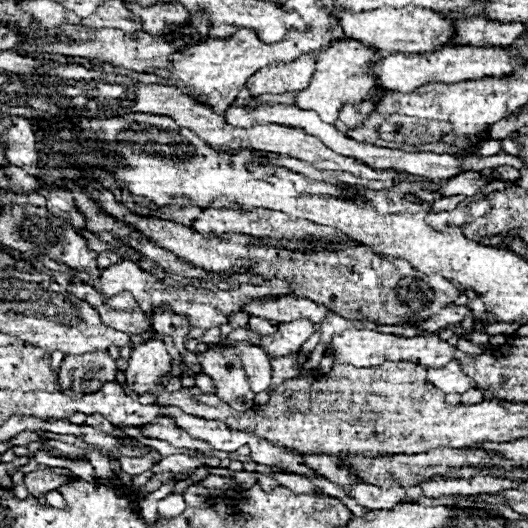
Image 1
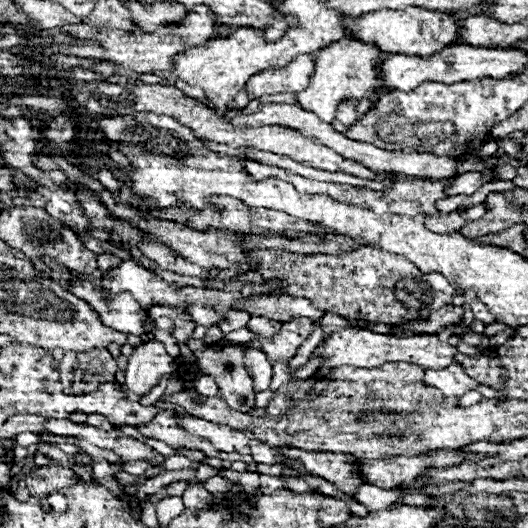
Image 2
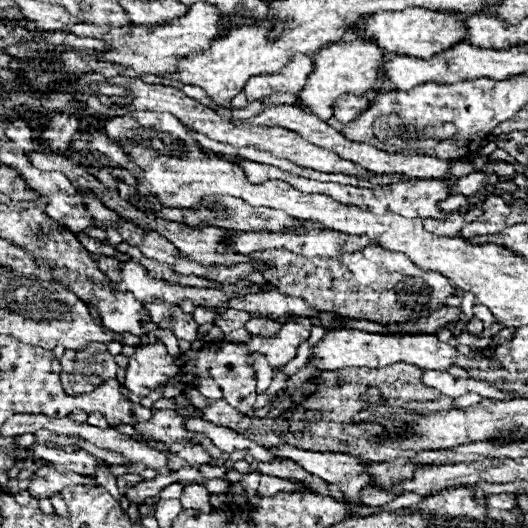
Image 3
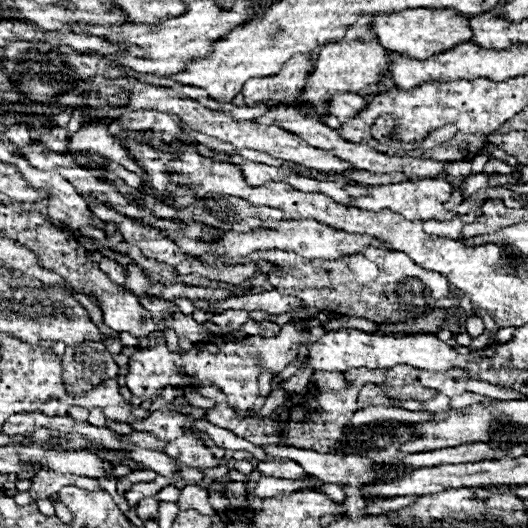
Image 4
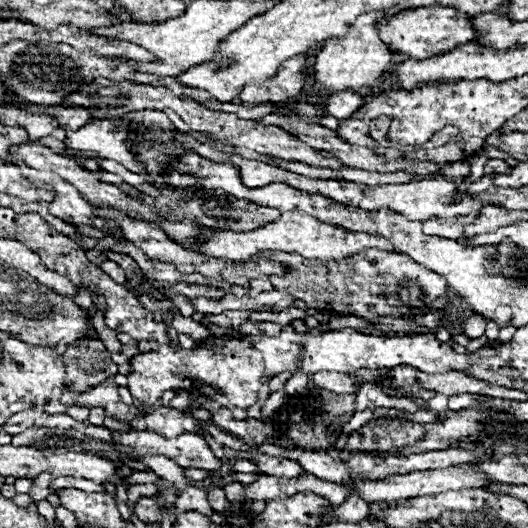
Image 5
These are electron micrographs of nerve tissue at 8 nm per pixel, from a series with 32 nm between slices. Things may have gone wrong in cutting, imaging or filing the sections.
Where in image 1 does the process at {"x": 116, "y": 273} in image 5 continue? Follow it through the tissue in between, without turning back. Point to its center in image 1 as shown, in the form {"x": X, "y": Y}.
{"x": 106, "y": 260}

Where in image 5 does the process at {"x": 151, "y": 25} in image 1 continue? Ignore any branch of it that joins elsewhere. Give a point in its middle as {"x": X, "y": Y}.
{"x": 153, "y": 10}

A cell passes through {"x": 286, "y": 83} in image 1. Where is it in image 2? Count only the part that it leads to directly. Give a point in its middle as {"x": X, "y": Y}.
{"x": 294, "y": 78}

